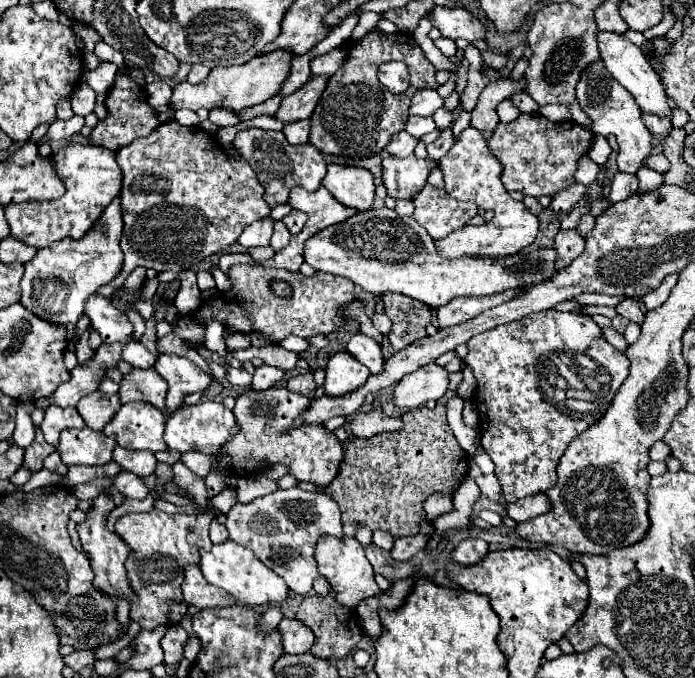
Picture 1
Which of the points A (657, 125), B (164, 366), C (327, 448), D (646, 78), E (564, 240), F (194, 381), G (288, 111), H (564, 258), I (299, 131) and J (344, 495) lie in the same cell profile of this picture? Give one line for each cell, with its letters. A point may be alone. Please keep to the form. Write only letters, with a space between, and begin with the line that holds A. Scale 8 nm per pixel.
A
B F
C
D
E H
G
I
J

